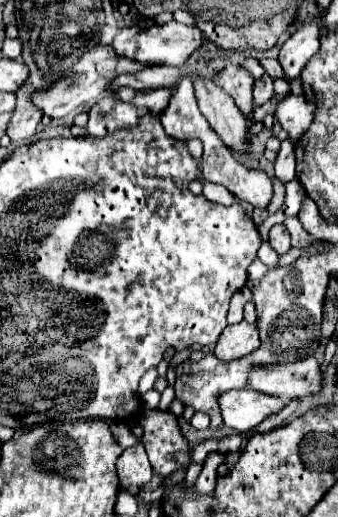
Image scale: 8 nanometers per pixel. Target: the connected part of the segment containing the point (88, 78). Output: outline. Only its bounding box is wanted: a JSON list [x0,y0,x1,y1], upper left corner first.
[33,44,143,118]

